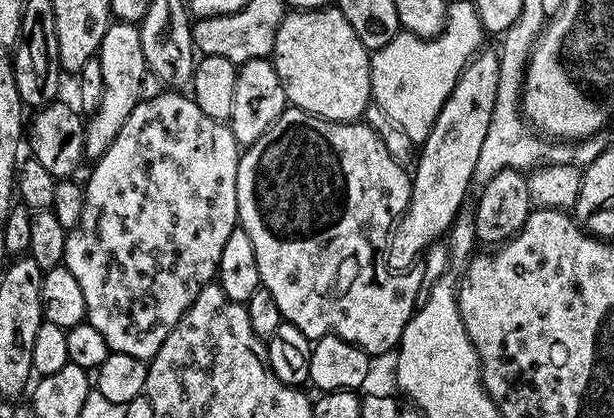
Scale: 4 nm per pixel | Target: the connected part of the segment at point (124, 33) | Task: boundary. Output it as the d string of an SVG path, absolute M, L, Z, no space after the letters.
M112 21L111 27L105 32L105 40L101 40L101 48L97 55L101 64L101 76L105 80L105 92L101 92L101 104L94 114L86 119L85 155L88 159L100 158L117 140L117 132L121 132L121 124L129 120L129 112L141 101L144 93L143 78L147 73L145 52L141 52L141 36L139 28L133 22Z

